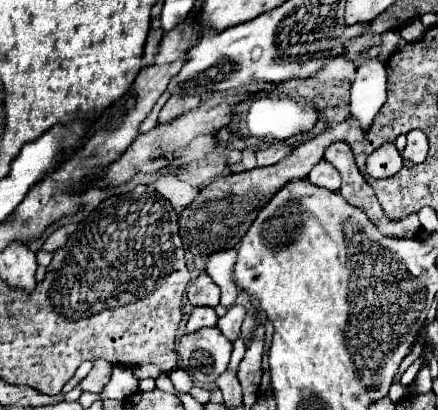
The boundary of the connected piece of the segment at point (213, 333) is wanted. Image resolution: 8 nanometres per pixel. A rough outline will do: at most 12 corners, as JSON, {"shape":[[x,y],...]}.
{"shape":[[218,328],[184,334],[178,354],[198,382],[226,372],[232,342]]}

